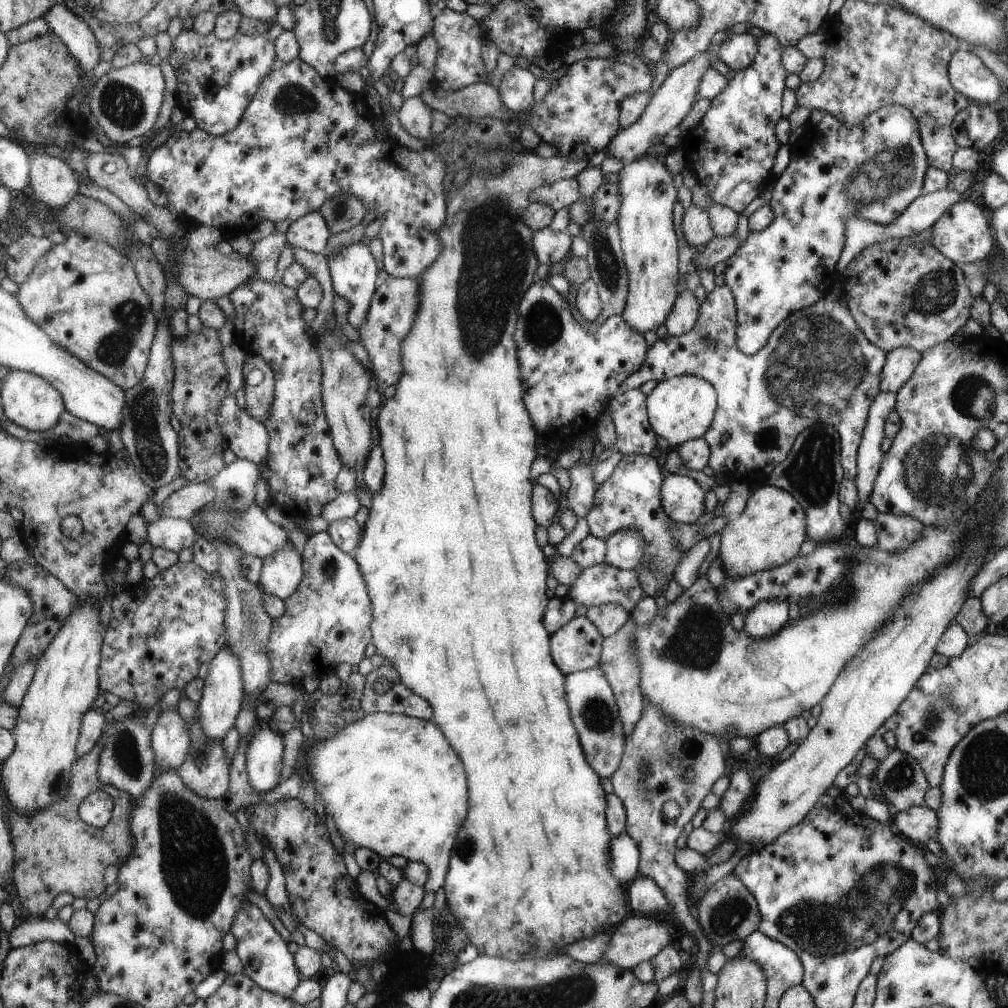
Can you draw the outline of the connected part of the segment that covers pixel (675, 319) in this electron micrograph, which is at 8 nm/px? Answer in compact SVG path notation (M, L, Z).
M684 290L674 298L667 318L664 320L667 335L679 336L694 327L699 305L693 293Z

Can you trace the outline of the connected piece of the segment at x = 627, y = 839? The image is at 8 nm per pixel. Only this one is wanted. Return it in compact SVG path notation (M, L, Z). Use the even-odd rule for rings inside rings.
M626 831L610 840L609 866L617 880L625 884L639 875L639 846Z

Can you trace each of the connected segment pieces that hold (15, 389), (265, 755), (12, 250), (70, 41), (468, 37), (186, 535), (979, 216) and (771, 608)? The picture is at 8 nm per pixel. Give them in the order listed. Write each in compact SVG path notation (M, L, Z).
M10 370L2 383L6 416L23 428L37 432L49 430L59 422L61 414L65 412L66 404L62 392L59 392L45 377L29 371Z
M268 726L252 733L246 746L246 773L256 791L267 792L278 783L282 769L283 743Z
M28 232L13 241L5 248L7 253L7 258L5 258L7 276L20 285L27 283L36 264L52 250L53 245L48 237L37 237Z
M58 1L46 14L45 18L52 28L51 32L57 33L68 44L69 50L76 56L85 72L91 70L101 61L101 48L97 42L97 36L89 23L81 16L76 15L64 2Z
M444 7L433 17L432 35L437 43L437 58L433 65L433 81L444 91L453 92L473 83L485 83L487 73L479 48L483 40L480 24L465 11L455 12Z
M160 517L146 524L148 542L152 547L178 553L192 546L196 532L187 519Z
M963 199L948 208L930 226L931 236L925 242L936 248L944 257L955 264L962 265L973 261L985 260L993 248L991 228L988 219L972 199Z
M763 599L748 610L743 619L743 630L754 639L764 639L777 632L789 621L788 602L779 599Z

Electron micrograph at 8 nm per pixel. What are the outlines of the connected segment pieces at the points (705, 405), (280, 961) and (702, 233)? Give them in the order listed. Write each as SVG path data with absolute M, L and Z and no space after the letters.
M677 375L659 381L646 395L646 417L656 436L667 440L670 448L676 448L708 430L716 410L716 397L716 389L709 381L693 375Z
M246 903L234 917L231 934L236 940L234 950L242 964L242 973L262 989L289 998L301 977L295 968L294 955L287 951L287 941L271 927L261 910L253 903Z
M693 204L684 210L680 226L683 238L690 246L704 245L708 240L711 240L711 237L715 236L710 227L706 209Z

